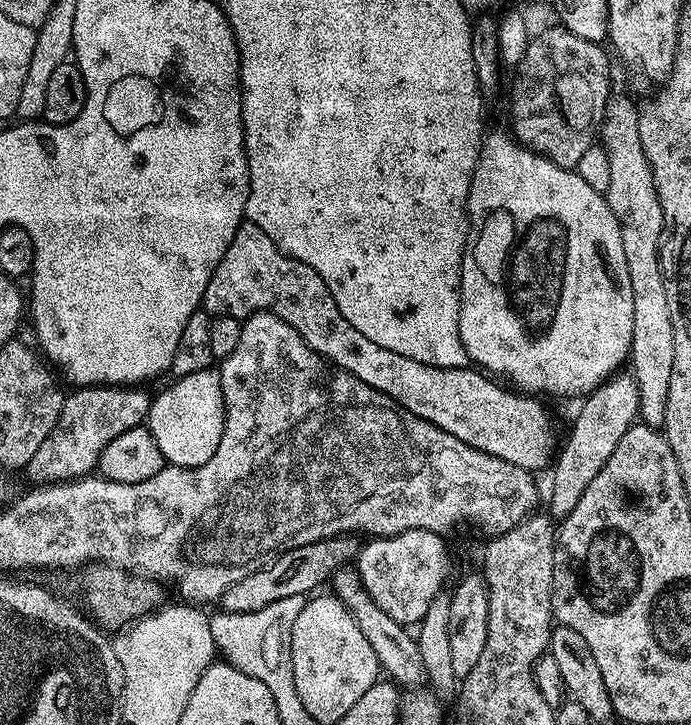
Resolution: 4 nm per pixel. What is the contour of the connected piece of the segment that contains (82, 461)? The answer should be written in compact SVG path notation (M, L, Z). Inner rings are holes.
M93 384L80 386L76 392L68 392L64 397L64 405L58 414L58 422L54 422L54 430L46 434L42 446L34 450L34 458L26 465L26 473L36 486L45 484L62 484L69 480L78 480L97 471L102 450L118 438L118 434L126 434L126 430L134 430L141 427L147 421L148 411L152 405L154 396L147 392L144 386L121 386L118 384Z

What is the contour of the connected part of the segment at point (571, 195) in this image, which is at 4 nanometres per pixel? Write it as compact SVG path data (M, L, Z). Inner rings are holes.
M511 135L505 136L488 136L483 137L480 145L480 157L476 163L476 169L472 175L470 182L470 190L468 191L468 239L470 241L467 248L464 249L464 261L460 267L460 313L458 314L458 334L462 338L462 346L466 350L469 361L473 365L479 366L485 373L491 374L493 377L501 378L505 376L509 380L513 389L519 390L524 394L540 394L536 392L549 392L552 396L577 396L583 398L588 393L593 392L598 385L603 384L609 376L613 375L621 367L620 364L629 359L632 351L632 319L634 318L634 298L632 297L632 283L630 282L630 274L626 270L626 254L622 250L622 238L620 237L620 223L614 218L614 214L610 210L607 199L594 186L590 186L590 182L586 182L580 177L580 173L571 169L558 166L554 162L550 162L545 156L539 156L538 153L532 152L531 149L525 148L519 140Z

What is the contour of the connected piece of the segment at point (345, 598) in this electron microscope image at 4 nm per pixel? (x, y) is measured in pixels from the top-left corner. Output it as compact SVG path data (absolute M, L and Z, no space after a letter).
M343 568L335 573L331 582L333 595L344 605L351 613L362 630L362 634L366 637L366 642L374 649L375 657L378 658L381 671L392 679L397 685L398 683L406 686L405 688L418 688L425 683L427 676L425 674L425 663L422 662L421 651L418 650L415 637L411 631L400 624L396 619L390 618L388 614L377 603L374 603L366 590L361 586L359 573L352 568Z

